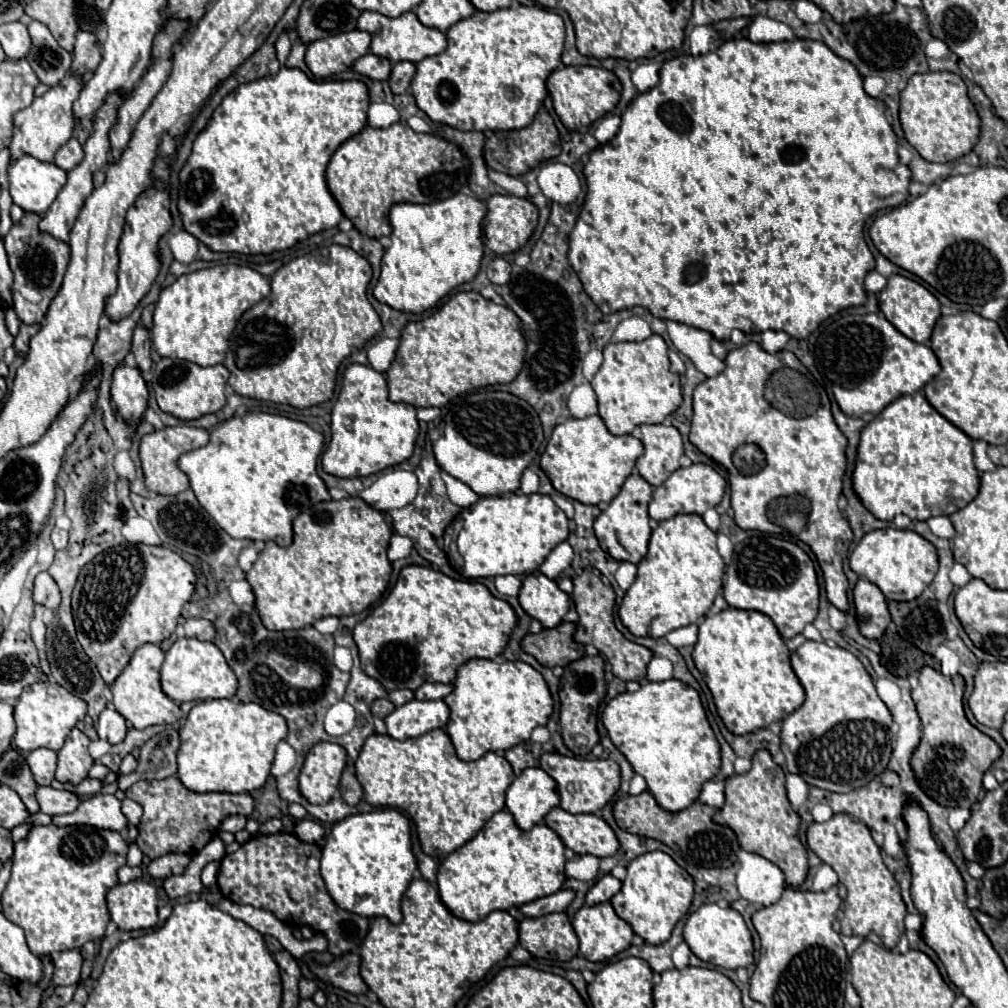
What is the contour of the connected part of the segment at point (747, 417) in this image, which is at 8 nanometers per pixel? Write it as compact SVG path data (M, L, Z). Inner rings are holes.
M746 343L732 349L726 357L726 369L694 389L690 441L704 455L728 469L731 506L738 527L774 535L786 531L808 543L824 571L828 601L840 611L848 611L848 579L842 571L842 551L850 547L854 535L838 509L842 477L848 463L848 441L834 423L830 401L822 399L820 405L812 381L796 369L780 367L782 361L766 353L758 343ZM744 443L754 443L766 453L766 467L750 477L740 475L732 463L732 453ZM792 495L802 499L784 499Z

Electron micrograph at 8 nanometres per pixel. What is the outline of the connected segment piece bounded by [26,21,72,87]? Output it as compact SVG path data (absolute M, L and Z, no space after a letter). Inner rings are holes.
M32 21L28 25L30 37L32 37L32 49L28 53L28 63L32 65L38 79L46 85L58 85L62 81L62 75L72 65L72 55L62 49L46 25Z

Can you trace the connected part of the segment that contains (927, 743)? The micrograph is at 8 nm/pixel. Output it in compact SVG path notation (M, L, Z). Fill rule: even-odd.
M932 667L920 671L920 683L912 699L922 719L922 741L912 755L912 769L922 789L940 805L972 807L982 791L982 775L1002 755L994 739L978 731L964 713L965 681L961 675L947 677Z

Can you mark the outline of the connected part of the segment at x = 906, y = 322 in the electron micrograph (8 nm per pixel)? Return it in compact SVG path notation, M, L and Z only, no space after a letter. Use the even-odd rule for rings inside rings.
M892 275L888 277L888 285L882 289L880 297L880 311L884 313L884 317L900 331L904 333L908 339L916 341L916 343L928 343L934 323L940 317L940 301L918 281L902 277L902 275Z

